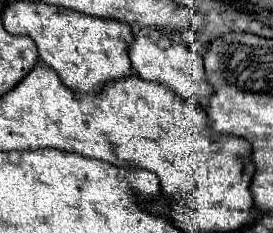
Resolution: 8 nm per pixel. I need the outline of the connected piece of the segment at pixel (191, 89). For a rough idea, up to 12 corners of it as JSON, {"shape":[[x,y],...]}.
{"shape":[[157,29],[140,31],[132,71],[204,103],[202,57]]}

